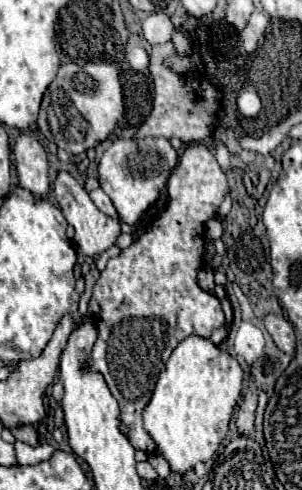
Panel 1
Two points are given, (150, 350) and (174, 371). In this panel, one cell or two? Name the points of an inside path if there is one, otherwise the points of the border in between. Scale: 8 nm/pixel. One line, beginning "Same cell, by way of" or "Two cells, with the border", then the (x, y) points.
Two cells, with the border (153, 389), (159, 378), (159, 373), (164, 369), (171, 353), (175, 350), (176, 346), (179, 346), (179, 343), (183, 342)

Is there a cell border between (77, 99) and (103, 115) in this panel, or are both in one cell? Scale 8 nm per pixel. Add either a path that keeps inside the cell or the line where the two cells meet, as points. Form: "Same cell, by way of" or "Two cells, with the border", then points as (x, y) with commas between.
Same cell, by way of (88, 106)

